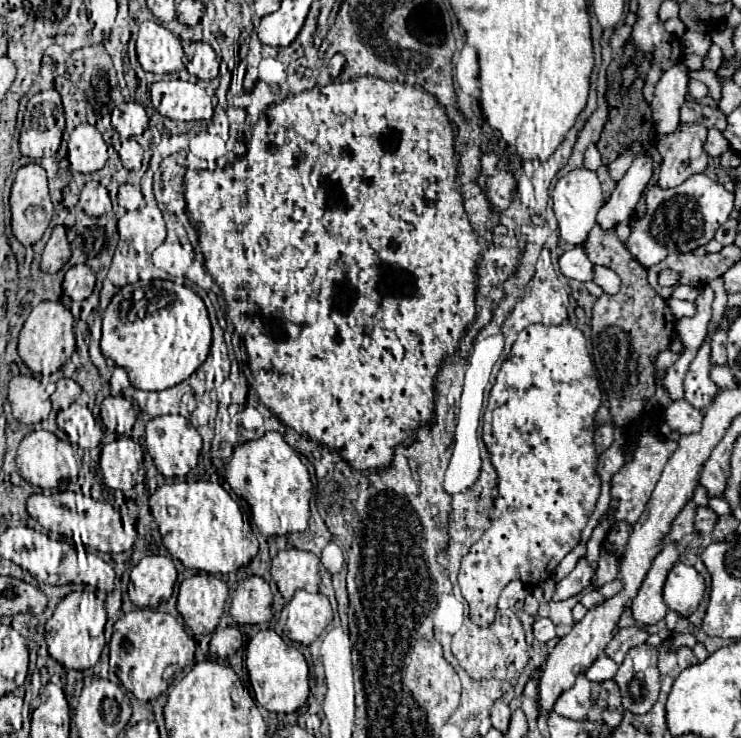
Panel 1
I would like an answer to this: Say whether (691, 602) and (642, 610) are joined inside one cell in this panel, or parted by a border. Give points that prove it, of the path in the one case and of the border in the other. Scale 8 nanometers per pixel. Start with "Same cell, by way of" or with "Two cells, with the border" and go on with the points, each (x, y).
Two cells, with the border (668, 610), (665, 601), (663, 601), (665, 581), (673, 565), (683, 559)

